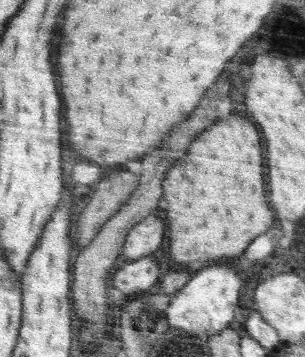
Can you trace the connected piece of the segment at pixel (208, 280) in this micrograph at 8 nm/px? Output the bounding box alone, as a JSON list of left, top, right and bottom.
[164,261,244,335]

